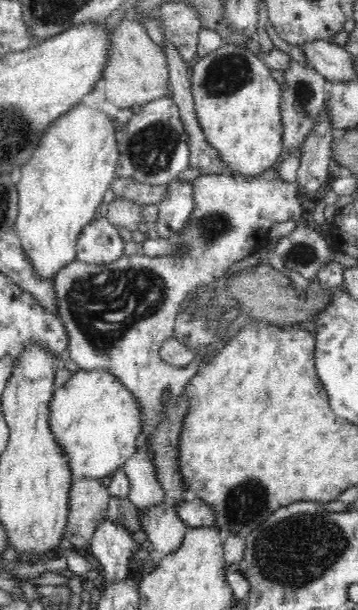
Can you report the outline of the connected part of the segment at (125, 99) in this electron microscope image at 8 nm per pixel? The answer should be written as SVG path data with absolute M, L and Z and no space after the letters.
M124 17L109 31L106 67L96 86L81 100L81 104L106 113L108 118L114 118L121 108L130 108L132 105L143 107L168 95L167 56L158 47L138 21L129 21Z

